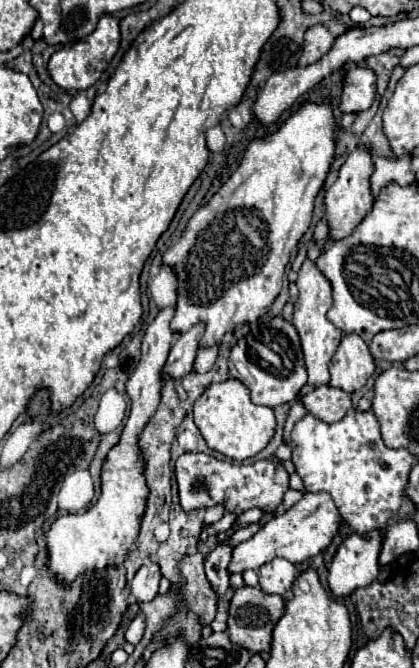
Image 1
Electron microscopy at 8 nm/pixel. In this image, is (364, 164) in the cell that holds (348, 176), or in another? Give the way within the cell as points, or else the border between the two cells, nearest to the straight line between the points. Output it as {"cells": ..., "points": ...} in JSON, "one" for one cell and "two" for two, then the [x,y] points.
{"cells":"one","points":[[346,174]]}

